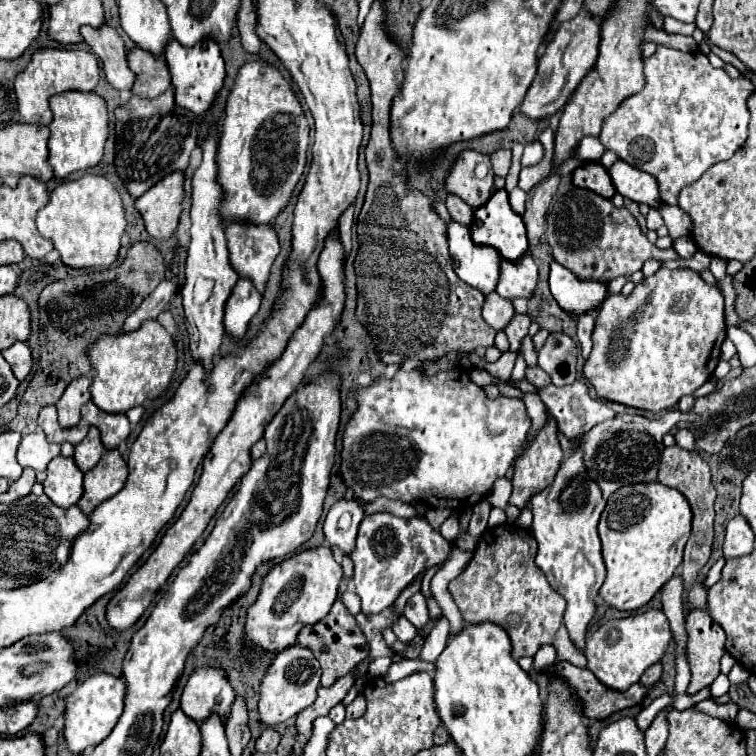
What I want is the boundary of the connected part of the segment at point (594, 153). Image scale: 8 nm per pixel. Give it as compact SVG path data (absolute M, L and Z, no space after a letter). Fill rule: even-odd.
M585 136L577 148L573 150L573 158L581 158L581 160L599 160L601 154L605 152L603 144L599 142L599 138L595 136Z

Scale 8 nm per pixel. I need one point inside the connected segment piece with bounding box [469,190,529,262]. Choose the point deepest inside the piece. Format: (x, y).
(495, 224)

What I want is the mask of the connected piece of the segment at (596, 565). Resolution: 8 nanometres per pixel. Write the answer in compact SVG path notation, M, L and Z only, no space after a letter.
M573 452L567 460L563 460L555 482L533 496L531 528L539 544L535 564L545 572L549 584L567 600L565 626L573 644L583 652L587 626L597 612L595 596L605 580L605 564L597 534L597 522L605 508L605 498L597 484L587 476L581 456L581 452Z

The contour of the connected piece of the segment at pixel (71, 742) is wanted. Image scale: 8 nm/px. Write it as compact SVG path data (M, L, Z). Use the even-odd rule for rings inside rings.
M93 674L87 678L73 694L67 696L67 710L65 710L65 740L71 752L85 752L101 744L109 734L111 728L117 724L117 720L123 714L125 708L125 680L113 674Z

